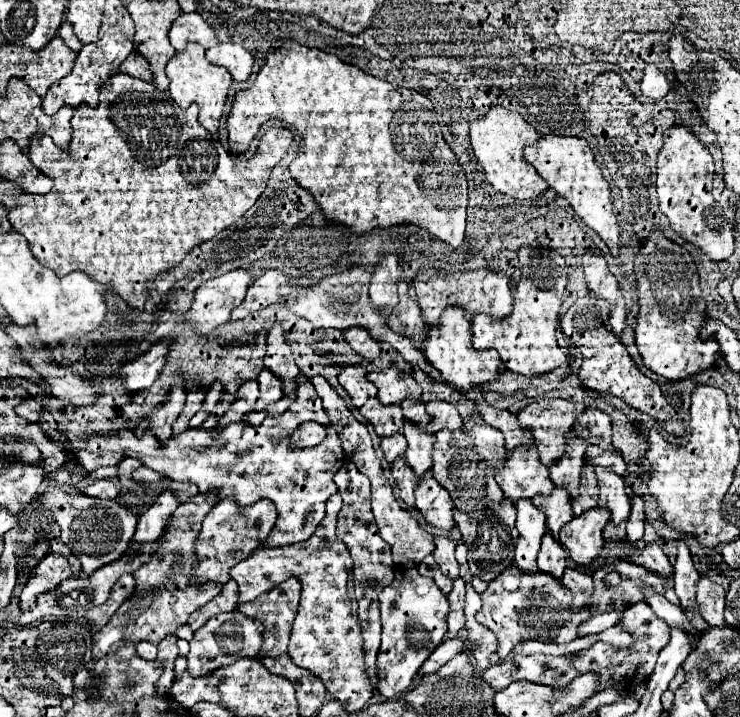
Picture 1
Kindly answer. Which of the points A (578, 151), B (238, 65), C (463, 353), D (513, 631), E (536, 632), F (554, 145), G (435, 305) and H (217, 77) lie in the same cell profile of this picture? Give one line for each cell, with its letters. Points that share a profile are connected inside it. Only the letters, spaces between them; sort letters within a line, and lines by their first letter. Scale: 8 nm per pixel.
A F
B
C
D E
G
H

